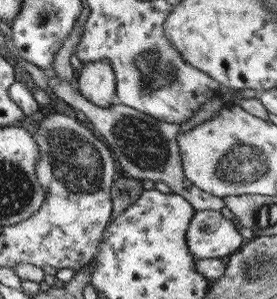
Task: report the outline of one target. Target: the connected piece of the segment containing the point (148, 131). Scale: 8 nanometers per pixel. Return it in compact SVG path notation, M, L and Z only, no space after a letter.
M47 76L47 81L54 94L63 99L70 107L85 113L88 121L92 123L92 127L106 139L107 145L114 151L113 155L118 160L116 164L121 165L121 169L127 177L139 181L150 179L150 181L166 183L172 192L189 201L196 212L220 211L225 206L223 198L202 191L185 176L177 142L180 132L178 123L160 121L119 102L102 107L88 101L79 91L74 90L68 81L57 81L54 76Z

